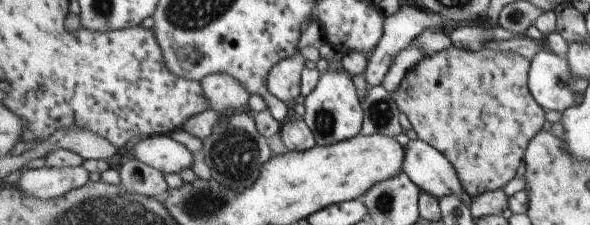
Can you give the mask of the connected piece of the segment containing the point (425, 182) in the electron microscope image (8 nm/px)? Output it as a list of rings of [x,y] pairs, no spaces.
[[[420,139],[410,140],[405,146],[405,172],[413,179],[414,183],[418,184],[418,187],[421,187],[422,191],[430,192],[439,199],[457,195],[461,200],[464,199],[469,206],[474,199],[467,195],[461,177],[448,158],[441,151]]]

